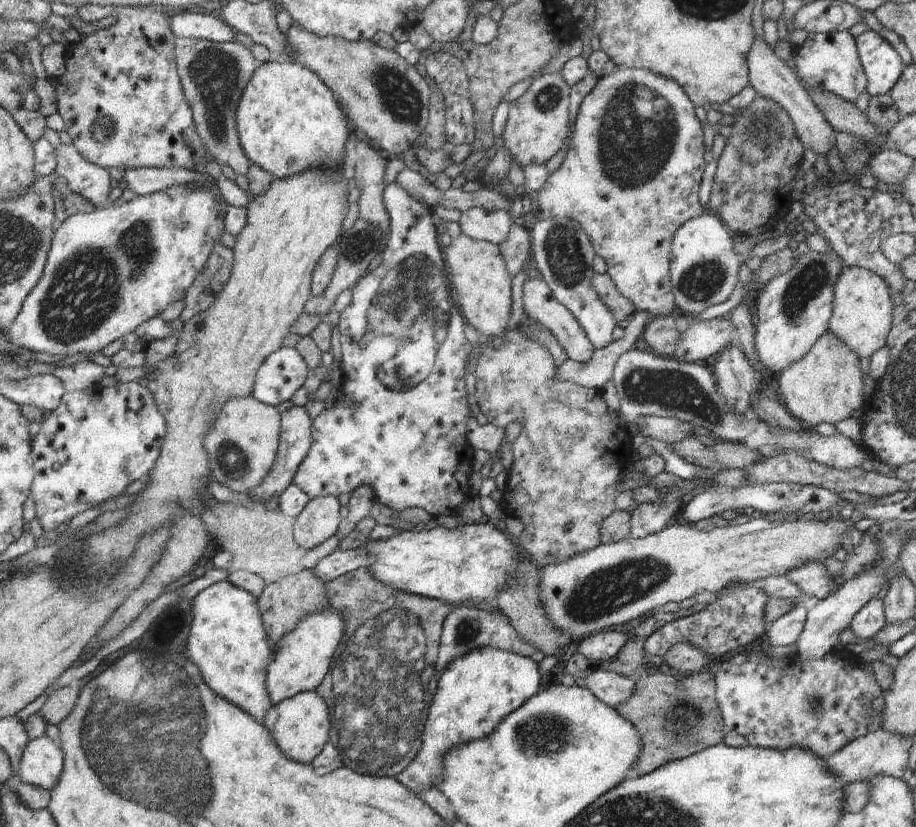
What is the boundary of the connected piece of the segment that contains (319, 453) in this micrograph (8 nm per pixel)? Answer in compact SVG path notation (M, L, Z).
M394 181L385 186L383 190L383 201L388 216L391 218L391 226L387 236L387 244L382 256L381 265L373 272L367 272L353 287L352 301L350 306L340 313L339 331L341 340L342 363L341 371L344 376L343 384L340 386L339 394L331 408L324 409L314 420L312 420L312 444L305 459L296 469L293 482L300 487L308 496L316 497L335 496L348 494L356 490L360 485L371 486L375 492L376 502L390 507L392 511L401 511L409 508L425 510L430 516L455 516L459 517L458 506L466 499L476 496L472 490L469 480L471 477L473 452L475 449L467 439L468 420L475 418L473 409L468 405L467 392L464 384L464 364L466 356L472 351L472 344L466 339L464 326L467 324L465 318L460 315L456 299L454 298L451 279L448 275L448 266L436 242L437 222L432 216L433 211L424 204L413 199L398 183Z

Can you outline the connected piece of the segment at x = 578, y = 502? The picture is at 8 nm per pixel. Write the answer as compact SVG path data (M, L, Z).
M511 328L506 330L502 336L496 337L491 341L483 342L483 346L479 346L479 352L480 356L478 357L476 368L473 371L474 376L477 377L475 396L479 406L477 409L478 412L482 412L482 414L488 418L490 425L497 426L501 429L504 429L510 422L516 422L518 420L524 422L522 434L512 443L513 464L508 468L507 473L504 474L501 481L504 514L520 518L522 524L524 524L524 529L518 537L518 546L521 552L532 560L534 564L542 568L556 562L563 563L566 559L571 559L577 554L591 551L601 544L600 527L602 522L615 511L614 499L618 496L616 493L616 485L621 482L620 478L622 474L624 474L624 470L628 467L628 464L636 464L636 461L630 460L630 455L633 453L633 451L629 449L633 433L632 429L629 425L627 427L620 426L618 418L608 420L606 403L602 398L601 390L583 387L572 381L557 381L555 379L557 367L554 365L554 356L544 345L528 338L520 328Z

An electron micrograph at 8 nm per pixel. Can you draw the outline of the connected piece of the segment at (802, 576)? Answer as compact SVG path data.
M807 562L789 571L786 576L800 587L803 599L809 603L824 600L834 586L834 578L830 577L824 564L819 562Z

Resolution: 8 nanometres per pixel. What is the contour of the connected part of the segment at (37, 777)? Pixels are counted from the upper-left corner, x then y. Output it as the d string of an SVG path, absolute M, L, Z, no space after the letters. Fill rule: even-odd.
M46 736L29 740L17 768L16 777L22 782L51 791L63 769L62 749Z

